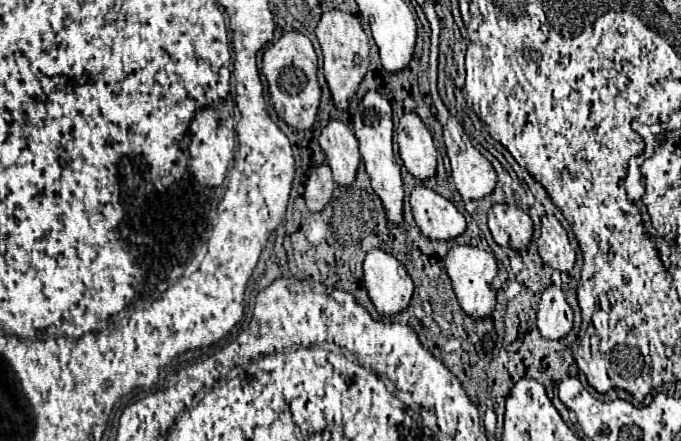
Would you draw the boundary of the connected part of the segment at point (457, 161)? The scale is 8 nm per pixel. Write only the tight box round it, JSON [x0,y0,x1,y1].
[434,95,496,199]

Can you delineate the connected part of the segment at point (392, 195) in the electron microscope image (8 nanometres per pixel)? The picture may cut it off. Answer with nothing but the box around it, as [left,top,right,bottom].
[354,91,402,223]

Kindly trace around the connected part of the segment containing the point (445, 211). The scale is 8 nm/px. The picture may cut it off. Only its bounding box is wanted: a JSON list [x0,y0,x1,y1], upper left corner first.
[410,185,464,239]

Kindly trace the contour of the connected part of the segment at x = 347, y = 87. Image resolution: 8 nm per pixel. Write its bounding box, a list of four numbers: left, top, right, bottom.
[316,9,370,109]

